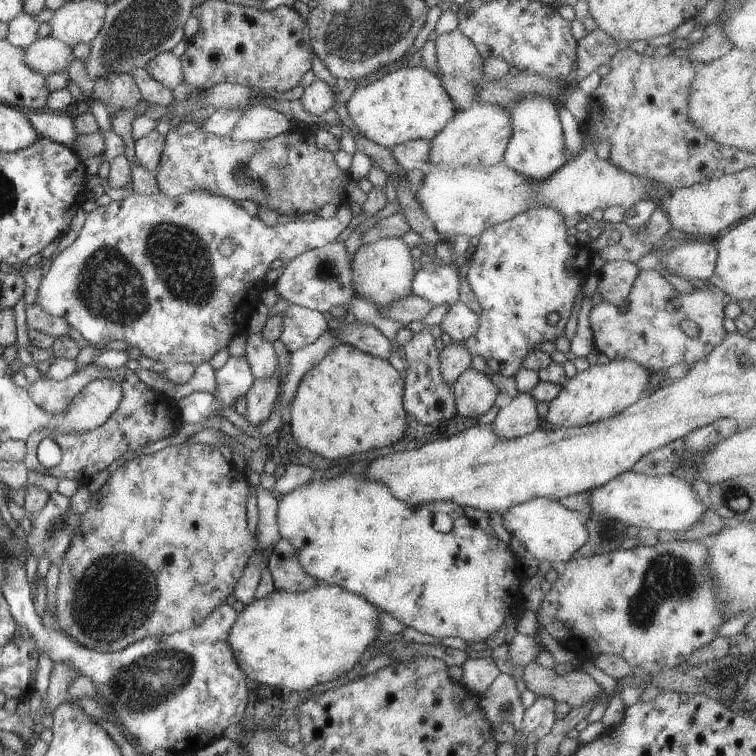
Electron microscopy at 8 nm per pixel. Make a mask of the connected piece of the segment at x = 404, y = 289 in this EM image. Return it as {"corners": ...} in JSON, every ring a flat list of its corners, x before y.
{"corners":[[383,238,360,245,351,260,355,292,363,300,373,302,381,309,389,307,400,299,414,295,411,286,417,271,414,269,413,256,410,251,411,248,402,239,395,238]]}

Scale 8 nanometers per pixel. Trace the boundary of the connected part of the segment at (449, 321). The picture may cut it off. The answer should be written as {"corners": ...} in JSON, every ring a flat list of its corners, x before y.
{"corners":[[462,301,451,304,440,324,441,330,451,336,452,341,464,342,469,336,476,334,479,327,479,314,474,313]]}

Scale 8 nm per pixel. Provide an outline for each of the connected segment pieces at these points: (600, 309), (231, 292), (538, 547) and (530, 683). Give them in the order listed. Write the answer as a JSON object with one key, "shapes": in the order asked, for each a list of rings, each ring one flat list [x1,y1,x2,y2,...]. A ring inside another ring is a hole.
{"shapes":[[[658,270,640,271,634,279,634,284,623,306,613,305,602,300,589,312,594,348,598,352,603,352,610,360,632,360,645,366,653,373,666,370,670,366,682,362,692,367,699,360,704,360,727,335,722,324,724,324,725,319,724,308,730,302,732,302,731,298,710,282,703,288,694,289,692,293,681,293,674,285,666,281,666,278,658,273],[684,319,691,320,699,325,700,336,694,338,684,334,684,331,680,329,680,323]],[[162,191,147,195,134,193,121,200,112,201,107,206,98,206,97,209,87,213,86,221,76,240,59,252,56,258,52,259,48,274,43,276,38,288,36,303,52,316,64,319,66,323,76,328,88,340,89,344,101,346,113,340,124,340,130,348,140,348,144,356,153,358,155,361,159,360,167,366,176,363,190,363,197,367,202,362,208,362,222,348,228,347,230,341,236,336,246,333,249,317,260,303,258,301,261,299,258,288,260,288,266,272,270,270,272,261,280,258,287,262,299,254,331,243,342,230,347,230,350,222,352,222,350,202,340,205,334,218,322,219,317,215,310,222,289,218,269,227,258,217,250,216,232,199,219,197,210,194,208,191,192,191,174,198,166,196]],[[534,497,529,501,511,506,502,515,506,530,516,536,538,560,555,563,569,561,574,552,588,540,588,529,578,511,562,506,556,499]],[[530,661,525,666,522,679,537,697,552,697,557,703,566,703,571,707,583,705,602,690,591,674,575,670,558,675,554,669,536,661]]]}

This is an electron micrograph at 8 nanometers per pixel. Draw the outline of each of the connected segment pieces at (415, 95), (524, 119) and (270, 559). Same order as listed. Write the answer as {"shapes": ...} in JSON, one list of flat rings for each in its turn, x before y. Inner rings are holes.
{"shapes":[[[400,67,368,85,358,87,346,103,347,111,354,124,364,135,380,146,392,148,416,139,431,141,441,128,458,112,444,88,440,76,422,67]],[[526,95,504,108,508,108,512,125,511,137,502,160,508,168,527,176,529,181,543,181,568,161,565,132,556,103,542,95]],[[284,538,278,540,263,561,271,572,275,588,278,590,299,593,318,584,315,578,304,572,297,550]]]}

